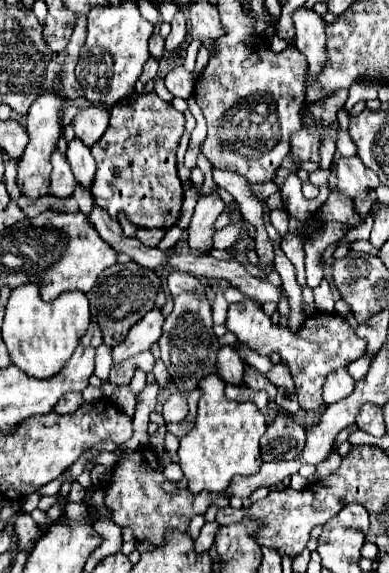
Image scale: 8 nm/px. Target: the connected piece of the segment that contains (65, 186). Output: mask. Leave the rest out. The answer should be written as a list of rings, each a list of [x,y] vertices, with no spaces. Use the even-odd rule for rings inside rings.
[[[57,150],[51,156],[53,172],[51,172],[51,182],[49,182],[49,192],[55,198],[69,198],[75,190],[75,178],[71,174],[71,166],[67,166],[65,156],[61,156]]]

